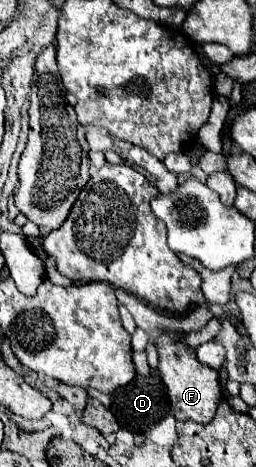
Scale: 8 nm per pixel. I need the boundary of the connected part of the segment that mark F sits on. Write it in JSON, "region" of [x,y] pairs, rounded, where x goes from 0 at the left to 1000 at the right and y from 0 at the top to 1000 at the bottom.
{"region":[[[629,713],[613,722],[621,799],[652,829],[668,884],[699,901],[762,901],[777,910],[809,910],[840,893],[848,867],[863,863],[863,829],[848,816],[848,799],[816,786],[785,786],[785,777],[770,777],[762,752],[699,739],[699,722],[707,717],[684,713]]]}

